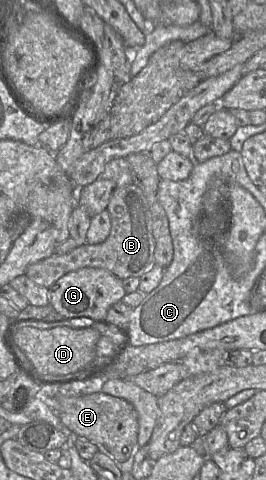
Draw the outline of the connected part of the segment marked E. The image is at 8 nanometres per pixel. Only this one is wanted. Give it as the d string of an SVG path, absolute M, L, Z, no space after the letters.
M102 391L87 395L49 395L51 408L74 438L100 442L119 464L129 464L138 446L138 416L134 406L125 399Z

